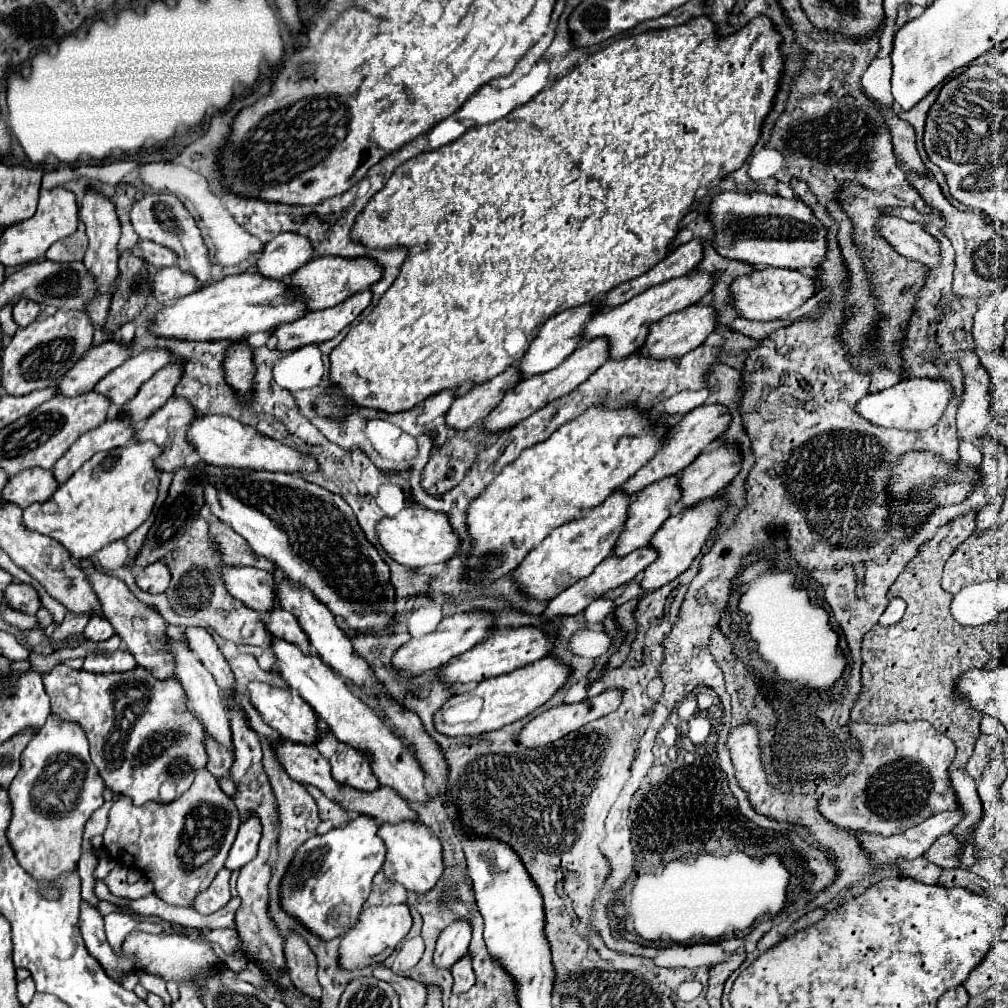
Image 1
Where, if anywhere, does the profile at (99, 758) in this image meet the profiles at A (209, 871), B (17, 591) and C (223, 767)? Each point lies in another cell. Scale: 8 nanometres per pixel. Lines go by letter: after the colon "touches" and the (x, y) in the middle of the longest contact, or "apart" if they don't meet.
A: touches (164, 802)
B: apart
C: touches (206, 750)

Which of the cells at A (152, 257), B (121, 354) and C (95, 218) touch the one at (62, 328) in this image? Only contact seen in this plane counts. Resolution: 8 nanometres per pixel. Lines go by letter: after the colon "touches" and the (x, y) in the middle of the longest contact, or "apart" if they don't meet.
A: apart
B: touches (74, 364)
C: touches (90, 319)

